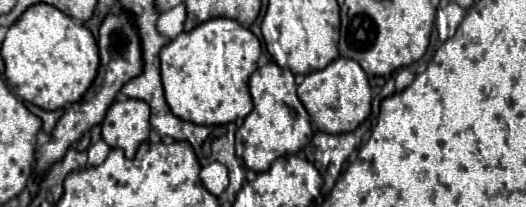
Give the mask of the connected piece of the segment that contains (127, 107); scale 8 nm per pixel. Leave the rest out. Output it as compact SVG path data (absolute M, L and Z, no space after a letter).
M141 99L113 103L101 123L103 141L109 147L125 151L127 159L135 157L137 147L149 137L149 107Z

